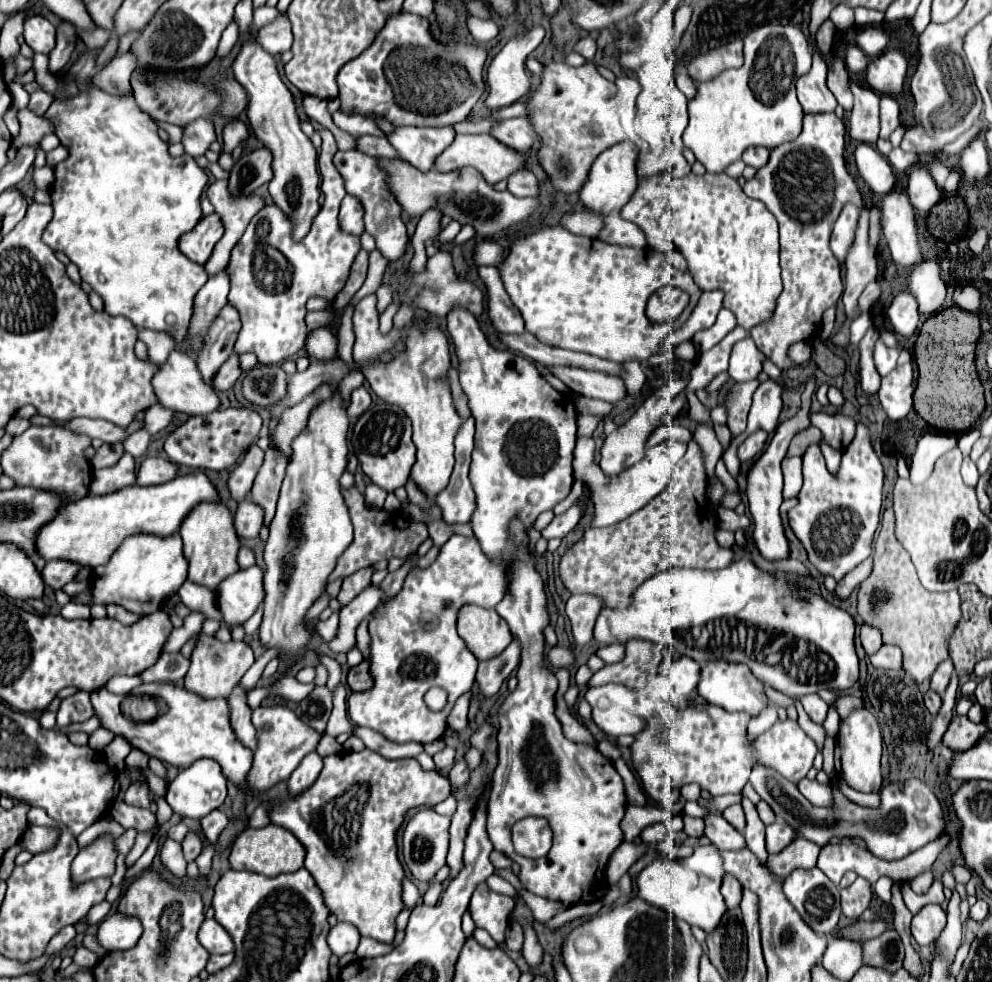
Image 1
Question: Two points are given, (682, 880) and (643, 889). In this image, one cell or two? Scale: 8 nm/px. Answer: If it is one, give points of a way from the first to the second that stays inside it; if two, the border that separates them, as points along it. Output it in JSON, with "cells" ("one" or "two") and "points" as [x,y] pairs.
{"cells":"one","points":[[663,890]]}

